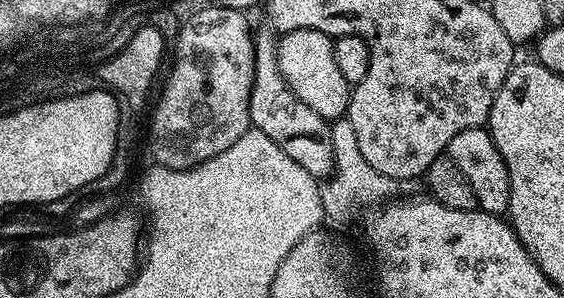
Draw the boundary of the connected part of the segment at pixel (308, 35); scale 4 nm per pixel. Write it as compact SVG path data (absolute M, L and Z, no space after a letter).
M311 28L293 30L289 34L281 34L277 46L277 59L283 78L293 89L295 96L307 104L307 108L315 108L319 116L326 120L346 117L349 109L351 84L343 78L339 64L335 62L334 39L323 32L315 32Z

